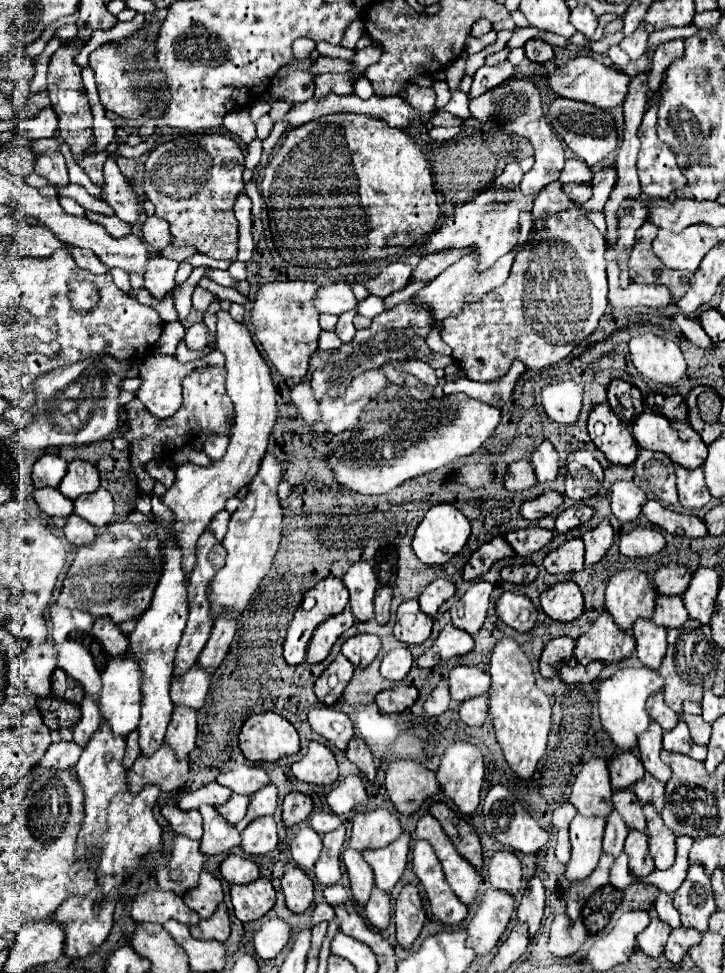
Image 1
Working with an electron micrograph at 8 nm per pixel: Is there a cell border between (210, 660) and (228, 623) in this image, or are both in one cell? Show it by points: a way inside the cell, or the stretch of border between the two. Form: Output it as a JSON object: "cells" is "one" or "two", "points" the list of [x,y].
{"cells":"one","points":[[211,650],[219,630]]}

